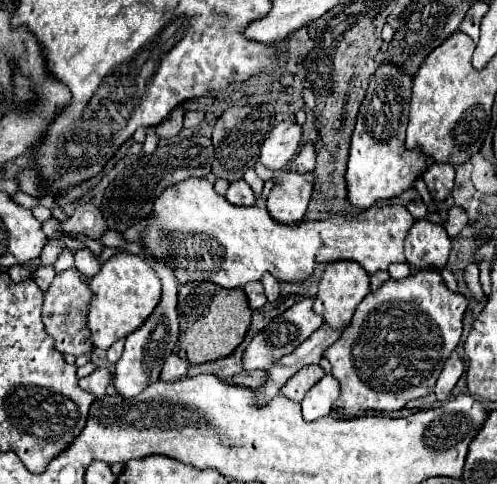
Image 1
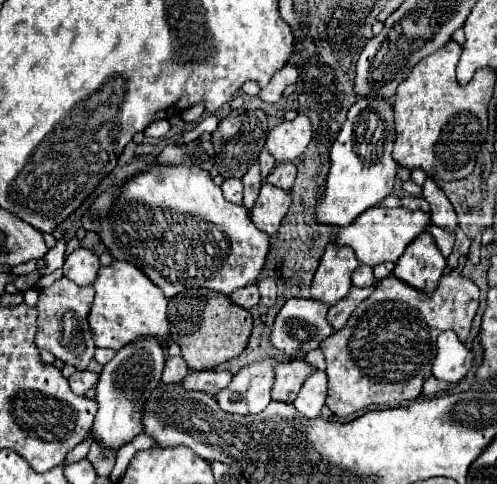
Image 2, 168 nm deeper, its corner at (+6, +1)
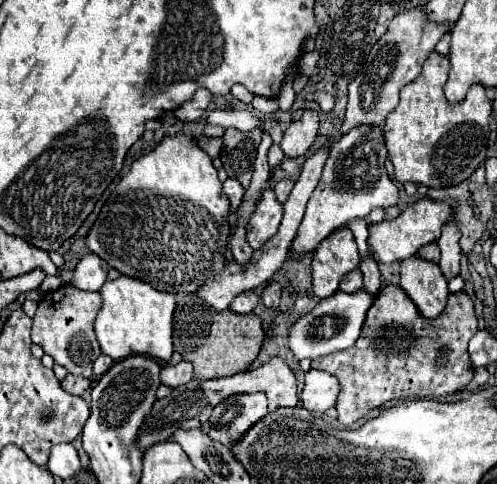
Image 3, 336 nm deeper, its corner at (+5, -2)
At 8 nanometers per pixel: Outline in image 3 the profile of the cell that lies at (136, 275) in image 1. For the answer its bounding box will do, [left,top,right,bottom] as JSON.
[94,275,176,361]

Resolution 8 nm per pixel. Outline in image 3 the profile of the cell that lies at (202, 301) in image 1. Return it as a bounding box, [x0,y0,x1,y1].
[174,305,264,379]

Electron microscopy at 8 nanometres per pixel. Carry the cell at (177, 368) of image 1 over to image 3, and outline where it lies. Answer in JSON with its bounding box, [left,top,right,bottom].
[160,361,192,387]

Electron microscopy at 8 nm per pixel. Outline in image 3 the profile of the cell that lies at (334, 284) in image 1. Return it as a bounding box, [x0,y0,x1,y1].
[312,229,360,299]

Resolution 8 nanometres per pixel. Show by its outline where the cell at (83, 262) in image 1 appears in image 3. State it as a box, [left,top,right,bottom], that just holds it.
[72,253,108,291]

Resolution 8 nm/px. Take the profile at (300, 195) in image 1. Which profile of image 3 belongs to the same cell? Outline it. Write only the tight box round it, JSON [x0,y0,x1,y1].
[246,189,284,249]

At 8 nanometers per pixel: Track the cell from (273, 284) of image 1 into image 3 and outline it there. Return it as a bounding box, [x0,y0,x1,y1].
[262,281,280,307]

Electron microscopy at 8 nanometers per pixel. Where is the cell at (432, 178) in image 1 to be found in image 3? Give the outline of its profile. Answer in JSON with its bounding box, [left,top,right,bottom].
[438,217,460,279]

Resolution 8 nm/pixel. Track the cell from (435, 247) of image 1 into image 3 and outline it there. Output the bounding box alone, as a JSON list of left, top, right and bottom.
[400,255,448,319]

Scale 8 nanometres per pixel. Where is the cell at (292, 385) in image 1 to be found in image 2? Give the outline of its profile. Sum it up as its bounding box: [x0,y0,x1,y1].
[271,360,315,402]

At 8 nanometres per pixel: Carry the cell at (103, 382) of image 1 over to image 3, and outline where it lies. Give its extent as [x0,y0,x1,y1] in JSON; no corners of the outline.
[62,375,92,395]

